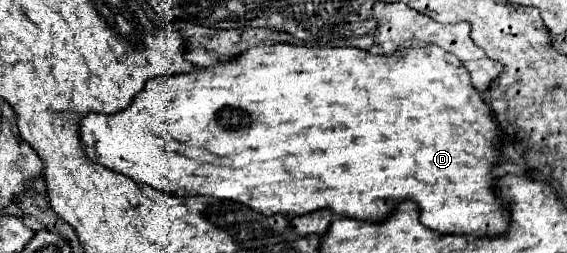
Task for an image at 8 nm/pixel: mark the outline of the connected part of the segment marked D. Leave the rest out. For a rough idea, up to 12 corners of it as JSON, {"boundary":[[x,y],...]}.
{"boundary":[[423,41],[251,45],[87,113],[263,215],[501,235],[497,121]]}

